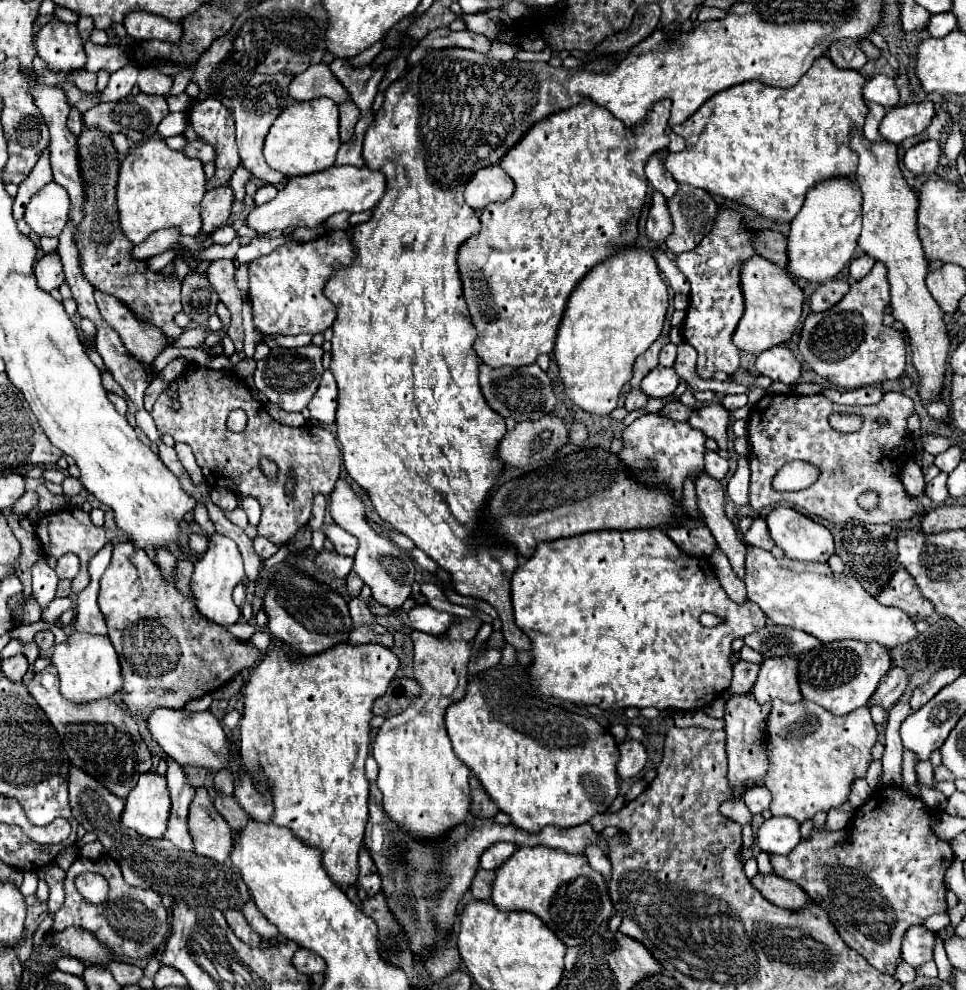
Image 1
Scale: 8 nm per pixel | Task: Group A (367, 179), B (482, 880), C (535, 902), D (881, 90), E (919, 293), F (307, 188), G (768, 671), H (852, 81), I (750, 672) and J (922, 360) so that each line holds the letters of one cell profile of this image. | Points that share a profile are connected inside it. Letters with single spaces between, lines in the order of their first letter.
A F
B
C
D
E J
G
H
I

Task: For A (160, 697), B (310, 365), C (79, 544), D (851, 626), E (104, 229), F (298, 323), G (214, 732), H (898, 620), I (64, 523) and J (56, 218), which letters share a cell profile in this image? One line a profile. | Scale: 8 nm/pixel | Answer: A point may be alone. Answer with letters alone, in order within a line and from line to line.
A
B
C I
D H
E
F
G
J

